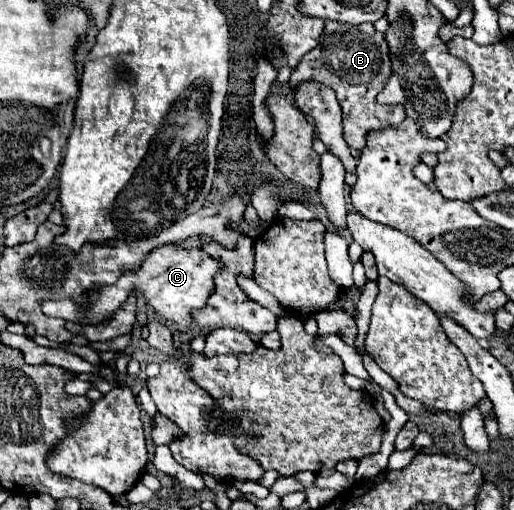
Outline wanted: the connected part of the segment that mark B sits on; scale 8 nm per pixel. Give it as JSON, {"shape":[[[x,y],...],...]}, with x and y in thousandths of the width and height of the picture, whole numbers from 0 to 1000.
{"shape":[[[632,43],[632,59],[625,67],[625,82],[617,98],[605,98],[593,114],[586,114],[578,141],[566,145],[562,173],[566,180],[593,157],[625,161],[652,176],[656,196],[667,212],[667,251],[671,275],[683,290],[706,294],[714,282],[714,263],[726,255],[772,247],[788,235],[788,220],[765,208],[733,204],[733,184],[745,176],[749,161],[761,149],[761,122],[757,122],[757,94],[745,67],[730,63],[726,47],[663,47],[663,43]]]}

